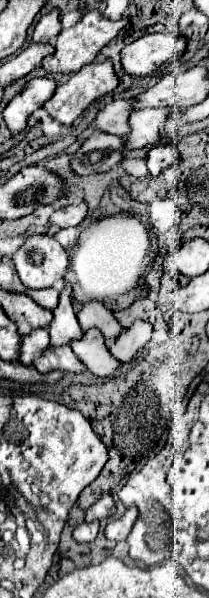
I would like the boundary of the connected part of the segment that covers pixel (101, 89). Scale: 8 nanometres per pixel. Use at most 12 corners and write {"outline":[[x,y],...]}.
{"outline":[[112,62],[88,64],[44,110],[64,126],[118,86]]}

